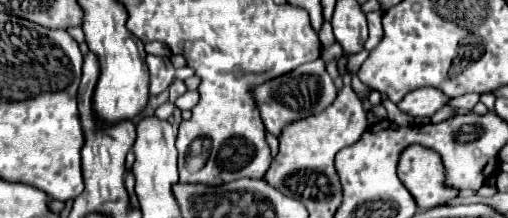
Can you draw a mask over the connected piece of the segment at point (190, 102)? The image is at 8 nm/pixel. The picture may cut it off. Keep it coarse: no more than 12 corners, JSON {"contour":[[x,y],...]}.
{"contour":[[198,90],[187,91],[175,101],[182,111],[199,102]]}

